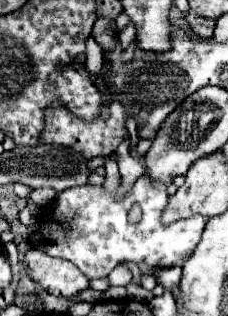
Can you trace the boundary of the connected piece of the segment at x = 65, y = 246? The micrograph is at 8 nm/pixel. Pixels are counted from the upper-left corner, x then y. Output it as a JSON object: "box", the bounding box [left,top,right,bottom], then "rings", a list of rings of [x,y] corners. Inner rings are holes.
{"box":[33,175,207,279],"rings":[[[141,175],[127,195],[115,199],[115,193],[109,193],[103,185],[81,185],[57,193],[53,209],[49,215],[41,217],[43,227],[47,229],[49,240],[33,245],[50,256],[60,257],[75,263],[89,279],[107,277],[115,265],[123,261],[145,263],[149,267],[173,267],[183,265],[195,251],[207,219],[203,215],[193,215],[189,219],[179,219],[177,223],[161,223],[161,215],[167,207],[169,193],[165,183]],[[131,205],[141,205],[141,219],[133,223],[129,219]]]}

